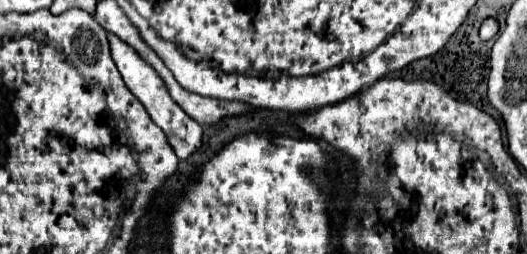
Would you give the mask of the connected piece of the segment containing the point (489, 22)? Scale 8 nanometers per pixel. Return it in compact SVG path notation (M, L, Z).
M485 19L483 25L481 25L481 39L489 41L489 39L493 39L497 35L497 31L499 31L497 19Z

